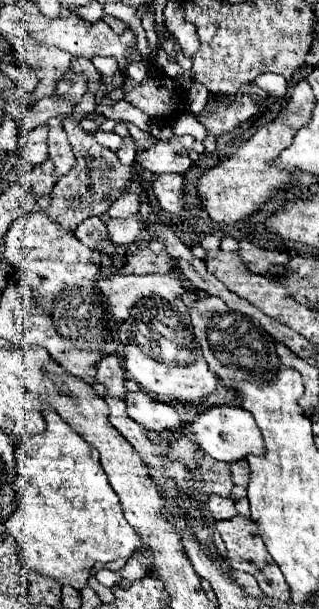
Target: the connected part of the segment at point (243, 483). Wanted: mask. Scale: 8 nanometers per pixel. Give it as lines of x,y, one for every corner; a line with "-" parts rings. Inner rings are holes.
245,459
241,461
235,461
231,465
231,473
233,473
233,483
235,483
235,489
231,493
231,499
241,499
247,495
247,483
249,483
249,465

